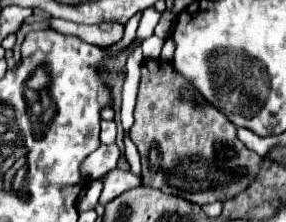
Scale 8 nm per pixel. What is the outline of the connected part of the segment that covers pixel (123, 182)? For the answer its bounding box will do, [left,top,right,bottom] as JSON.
[98,168,142,205]

